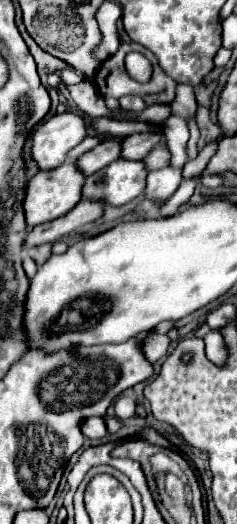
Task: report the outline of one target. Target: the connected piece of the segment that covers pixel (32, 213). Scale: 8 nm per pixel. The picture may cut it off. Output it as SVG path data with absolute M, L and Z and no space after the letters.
M65 162L63 166L47 172L37 172L33 178L27 180L25 188L25 200L23 200L23 212L27 226L33 228L43 222L51 222L63 214L67 214L81 198L81 184L83 184L83 174L73 166L73 162Z

